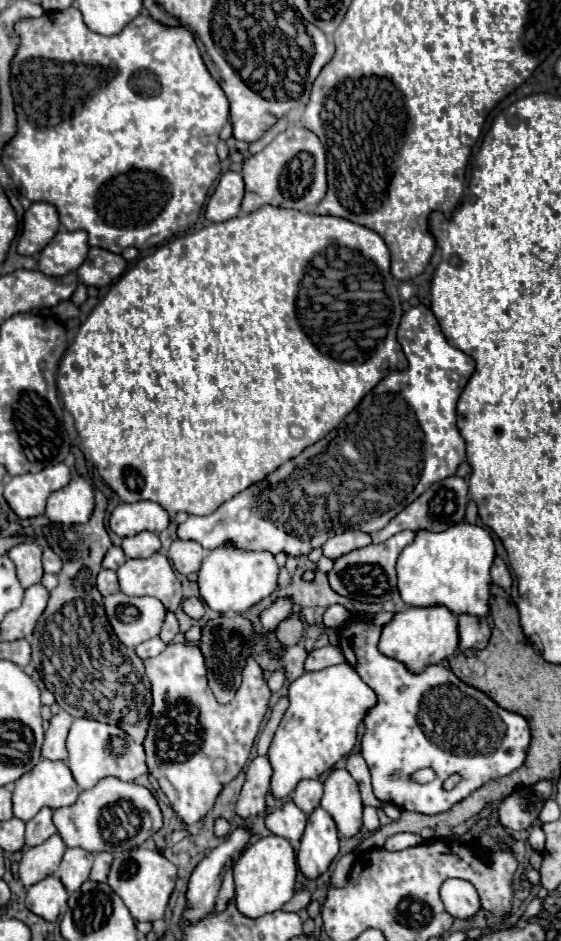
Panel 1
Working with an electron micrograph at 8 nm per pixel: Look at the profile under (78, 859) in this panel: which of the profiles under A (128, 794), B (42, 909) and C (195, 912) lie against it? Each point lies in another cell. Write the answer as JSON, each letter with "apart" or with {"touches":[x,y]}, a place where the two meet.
{"A":{"touches":[82,848]},"B":{"touches":[62,883]},"C":"apart"}

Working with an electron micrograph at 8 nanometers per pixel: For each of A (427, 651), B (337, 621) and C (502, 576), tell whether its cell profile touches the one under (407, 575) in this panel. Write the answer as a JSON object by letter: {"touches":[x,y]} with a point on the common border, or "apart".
{"A":{"touches":[434,605]},"B":"apart","C":{"touches":[490,569]}}

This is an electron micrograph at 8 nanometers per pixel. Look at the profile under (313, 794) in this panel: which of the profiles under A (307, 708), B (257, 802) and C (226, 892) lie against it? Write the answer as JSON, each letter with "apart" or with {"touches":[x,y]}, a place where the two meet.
{"A":{"touches":[300,781]},"B":"apart","C":"apart"}

